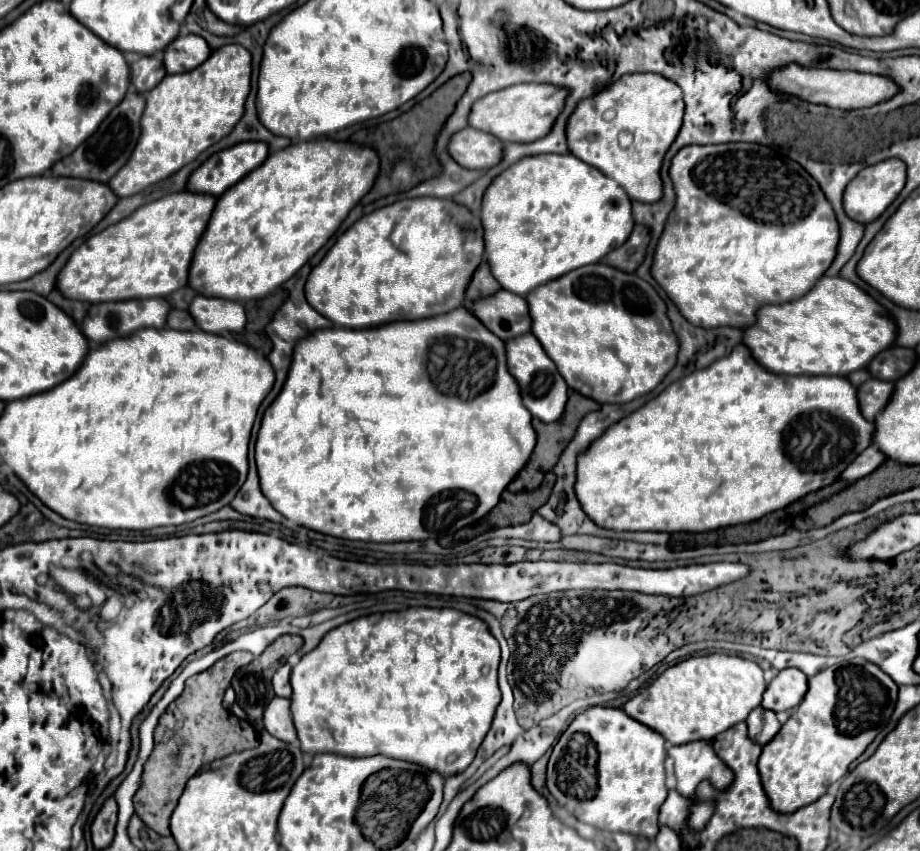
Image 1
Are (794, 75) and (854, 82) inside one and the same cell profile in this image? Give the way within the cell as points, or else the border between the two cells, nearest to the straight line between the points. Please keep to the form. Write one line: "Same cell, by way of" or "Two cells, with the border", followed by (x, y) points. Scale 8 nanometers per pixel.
Same cell, by way of (824, 83)

